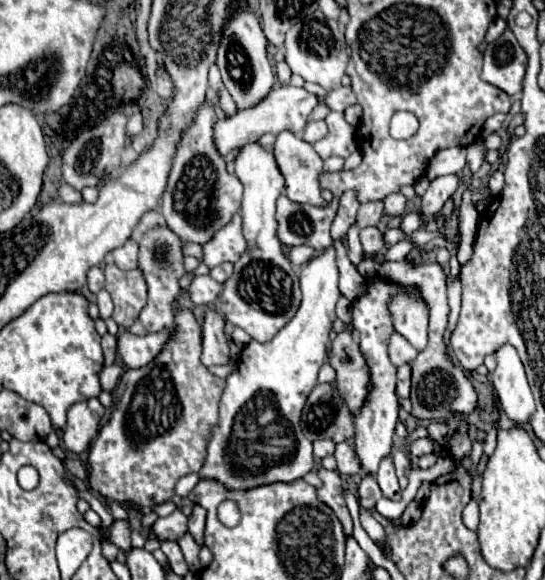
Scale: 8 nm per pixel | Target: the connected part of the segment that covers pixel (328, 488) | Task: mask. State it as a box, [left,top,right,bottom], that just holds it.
[317,470,353,536]

